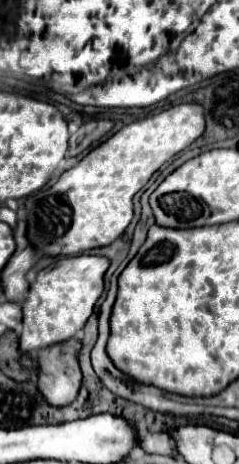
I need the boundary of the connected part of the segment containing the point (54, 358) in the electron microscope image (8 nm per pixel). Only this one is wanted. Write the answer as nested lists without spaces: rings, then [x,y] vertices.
[[[70,339],[62,345],[52,345],[50,349],[38,351],[38,391],[48,405],[64,407],[76,399],[82,381],[78,353],[78,339]]]

